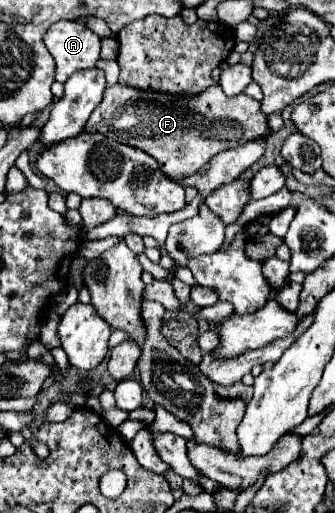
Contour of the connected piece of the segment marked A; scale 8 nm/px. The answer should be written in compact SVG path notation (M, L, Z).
M57 21L45 33L45 45L57 63L55 79L65 83L75 71L95 67L101 39L81 21Z

